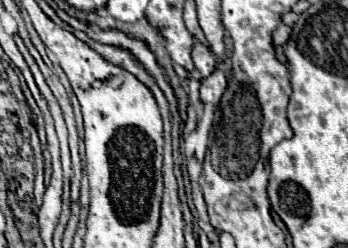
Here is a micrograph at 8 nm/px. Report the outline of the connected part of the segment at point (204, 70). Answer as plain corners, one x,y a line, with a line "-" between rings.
195,42
195,46
193,46
193,62
195,62
195,68
203,76
207,76
215,70
215,58
213,58
209,46
205,46
201,42

